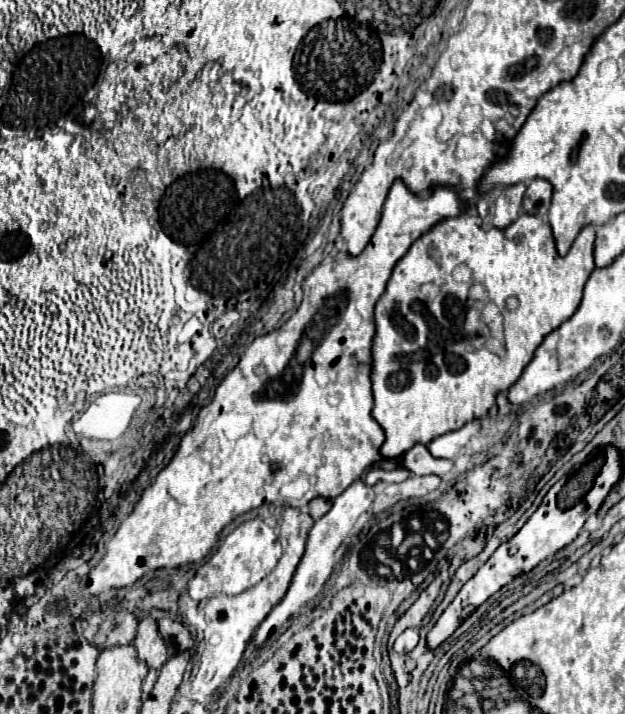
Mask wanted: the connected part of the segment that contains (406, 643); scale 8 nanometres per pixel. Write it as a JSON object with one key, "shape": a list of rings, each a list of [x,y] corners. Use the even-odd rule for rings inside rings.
{"shape":[[[410,628],[410,630],[402,632],[402,634],[396,638],[396,642],[394,642],[394,652],[400,652],[400,654],[410,652],[410,650],[416,648],[416,644],[418,644],[418,630],[416,630],[416,628]]]}

